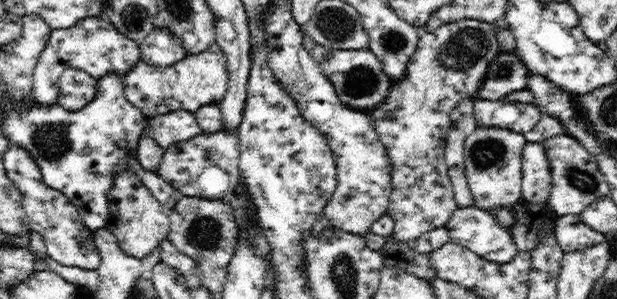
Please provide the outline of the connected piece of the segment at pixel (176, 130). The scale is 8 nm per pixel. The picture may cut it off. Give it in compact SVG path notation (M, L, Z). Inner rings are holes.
M185 110L158 115L148 121L150 135L163 148L203 134L193 112Z

